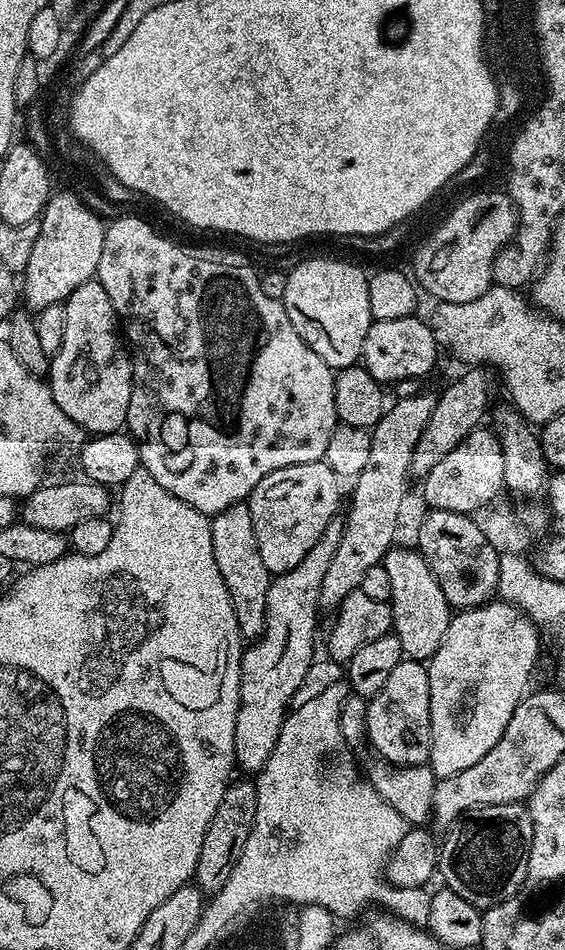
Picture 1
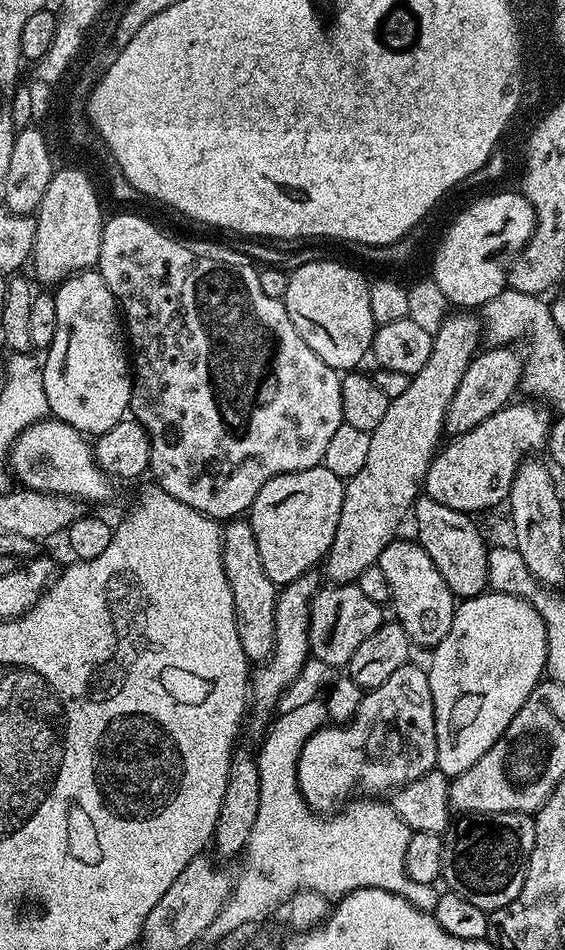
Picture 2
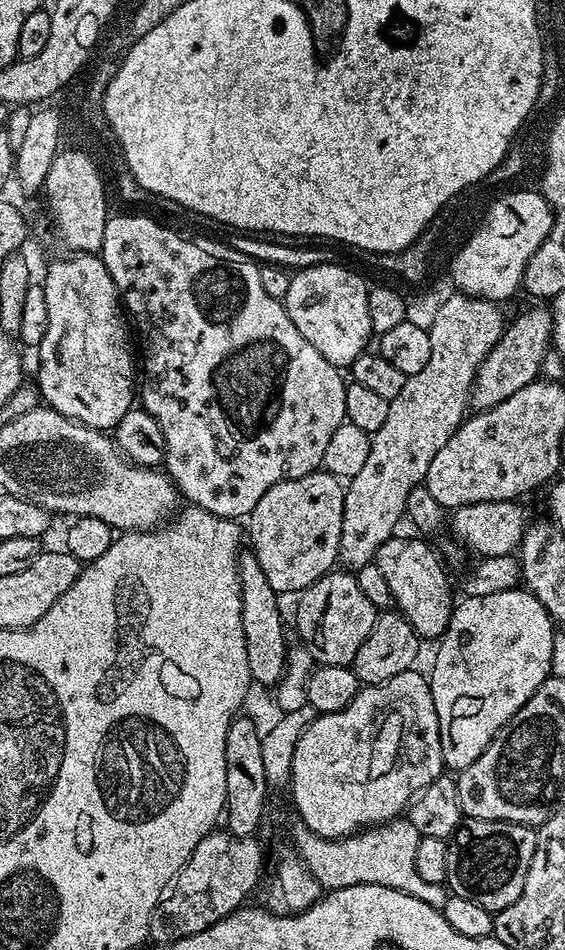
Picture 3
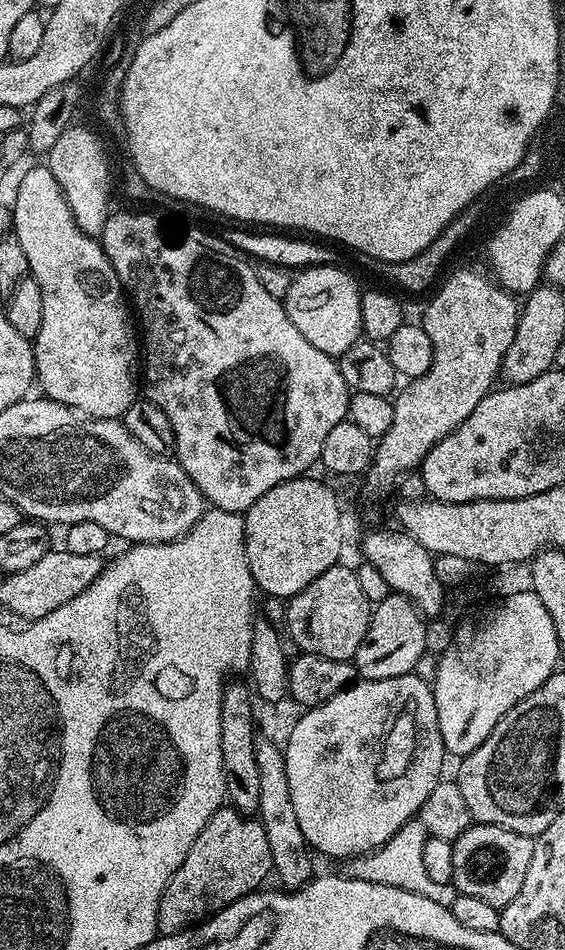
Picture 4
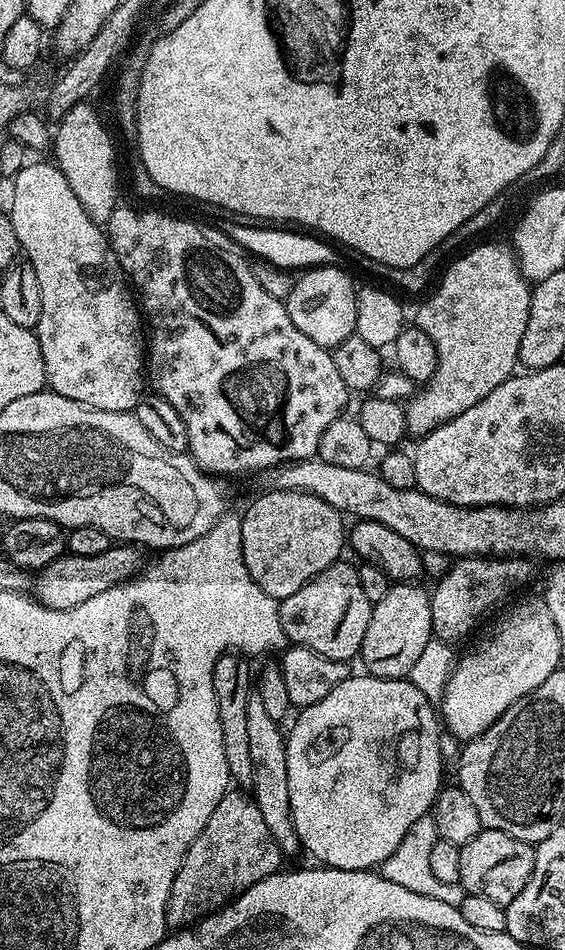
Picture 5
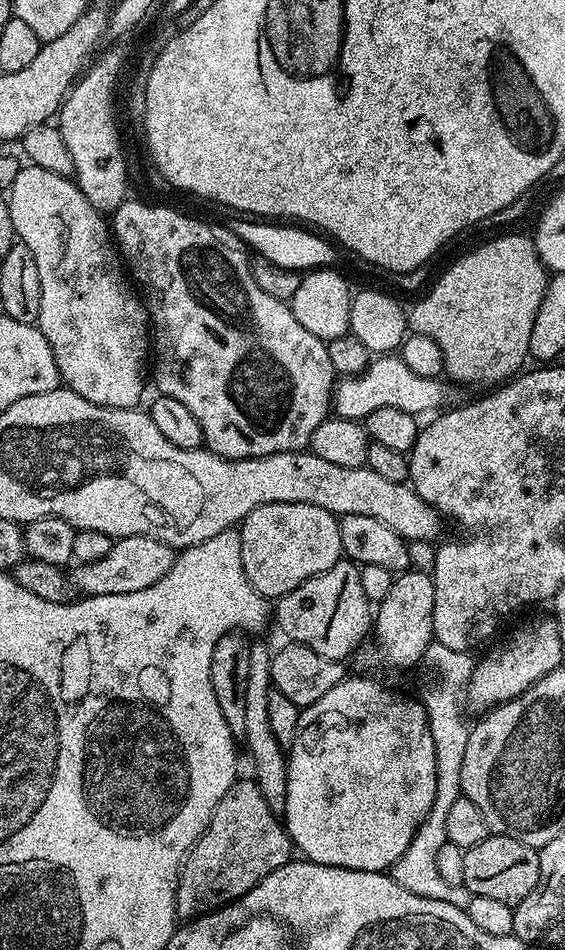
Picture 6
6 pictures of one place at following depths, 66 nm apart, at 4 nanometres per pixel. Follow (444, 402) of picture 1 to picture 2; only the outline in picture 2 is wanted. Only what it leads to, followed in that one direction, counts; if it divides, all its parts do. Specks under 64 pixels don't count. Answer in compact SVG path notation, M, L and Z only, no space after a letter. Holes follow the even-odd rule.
M488 346L472 357L470 366L466 366L466 374L462 374L462 382L458 384L458 390L454 390L454 398L446 410L444 430L449 437L455 438L474 430L478 422L486 422L490 414L502 410L515 397L512 395L518 392L524 373L525 353L518 349L516 346Z

